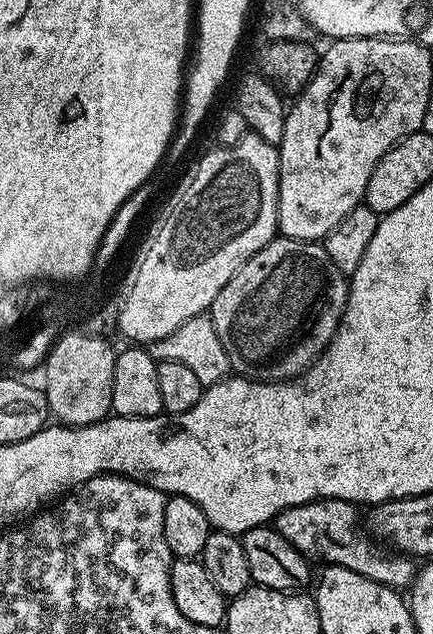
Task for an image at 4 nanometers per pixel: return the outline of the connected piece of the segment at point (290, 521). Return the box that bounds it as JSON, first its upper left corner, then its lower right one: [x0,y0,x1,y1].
[273,500,416,590]

